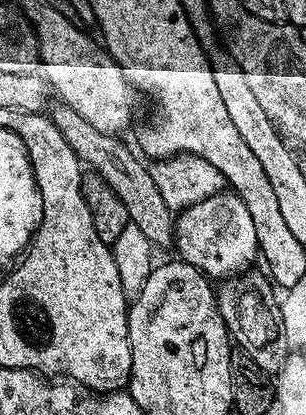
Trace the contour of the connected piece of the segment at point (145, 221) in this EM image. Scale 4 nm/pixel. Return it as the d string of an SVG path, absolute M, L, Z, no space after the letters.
M62 104L56 107L56 110L52 109L49 114L51 123L57 128L57 132L61 132L61 136L65 136L65 144L73 148L80 163L97 171L101 180L105 180L105 184L109 184L109 188L117 192L121 204L125 204L127 221L137 224L137 228L141 228L141 232L149 236L152 247L170 247L175 241L176 215L165 204L161 192L157 192L157 184L153 184L148 163L134 149L131 151L122 142L124 140L122 137L97 132L97 128L93 128L93 124L89 124L89 120L85 120L79 113L73 112L73 108Z

